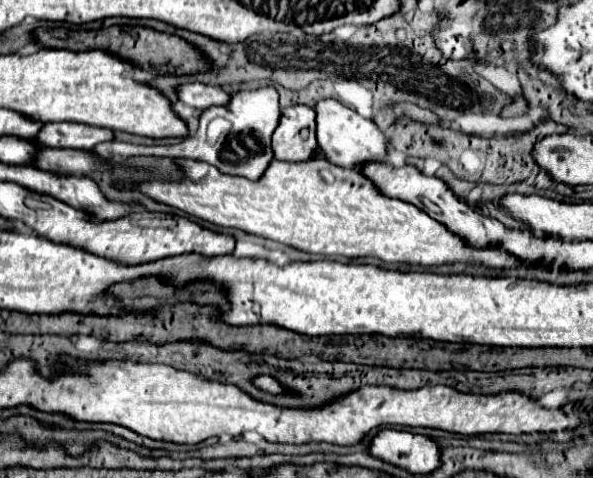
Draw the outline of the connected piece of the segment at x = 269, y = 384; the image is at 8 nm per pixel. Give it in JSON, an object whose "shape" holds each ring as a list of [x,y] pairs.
{"shape":[[[261,375],[261,377],[257,377],[255,379],[255,385],[257,387],[261,387],[261,389],[265,389],[265,391],[269,391],[269,393],[283,393],[283,387],[277,383],[277,379],[273,379],[273,377],[269,377],[269,375]]]}

